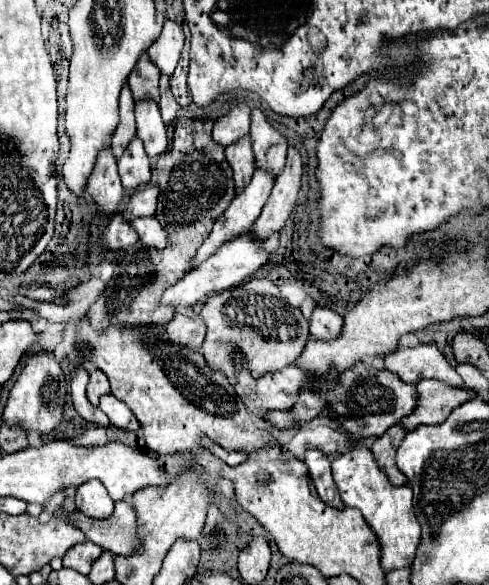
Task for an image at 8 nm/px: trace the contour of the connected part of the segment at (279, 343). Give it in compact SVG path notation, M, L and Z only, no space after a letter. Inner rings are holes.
M253 279L245 285L227 289L225 293L211 295L203 305L201 317L207 325L207 337L201 345L201 353L209 359L209 365L223 369L223 373L233 381L229 353L237 349L243 355L243 365L253 371L255 377L283 369L301 355L305 341L309 337L309 321L303 313L291 307L279 293L277 285L269 279Z

